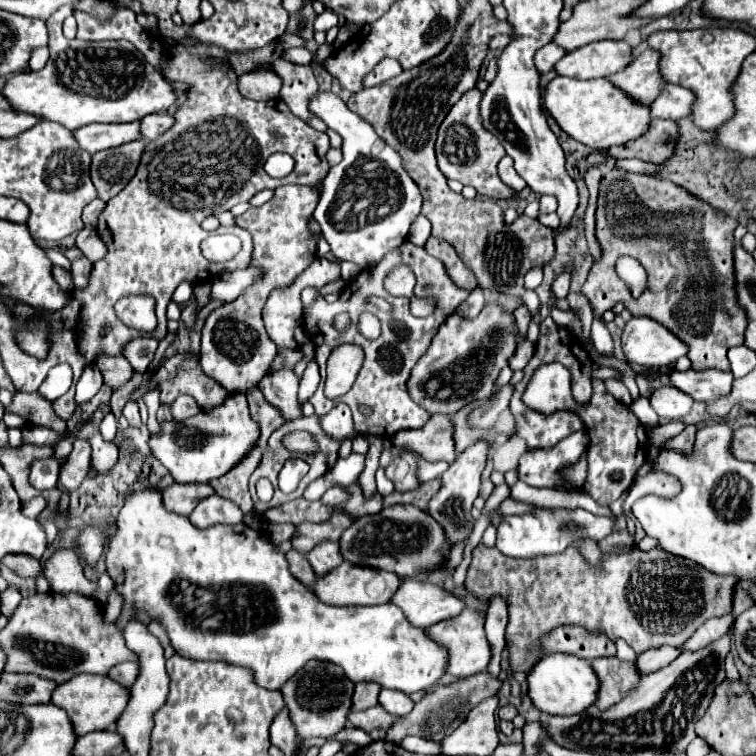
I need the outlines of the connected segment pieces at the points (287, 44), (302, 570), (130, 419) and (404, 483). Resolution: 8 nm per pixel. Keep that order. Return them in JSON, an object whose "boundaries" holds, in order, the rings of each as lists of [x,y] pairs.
{"boundaries":[[[[284,33],[280,37],[280,42],[284,50],[293,48],[293,47],[304,47],[305,39],[299,37],[299,35]]],[[[291,549],[287,553],[287,561],[289,561],[289,567],[291,567],[291,573],[305,585],[313,585],[315,583],[315,573],[307,561],[307,557],[295,549]]],[[[127,403],[125,405],[125,409],[123,409],[123,415],[125,415],[125,419],[127,419],[127,423],[131,425],[131,427],[139,427],[141,425],[141,417],[139,417],[139,409],[137,409],[137,403]]],[[[403,451],[385,469],[385,475],[389,481],[393,481],[395,491],[413,491],[421,483],[417,479],[417,457],[411,451]]]]}

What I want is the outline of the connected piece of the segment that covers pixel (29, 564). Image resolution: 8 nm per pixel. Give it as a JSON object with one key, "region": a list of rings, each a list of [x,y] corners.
{"region":[[[5,555],[3,565],[13,569],[21,577],[35,577],[37,573],[41,573],[39,561],[35,561],[35,557],[31,555]]]}

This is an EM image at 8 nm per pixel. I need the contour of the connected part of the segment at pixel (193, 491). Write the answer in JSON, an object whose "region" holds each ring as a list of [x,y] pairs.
{"region":[[[173,483],[169,489],[165,489],[163,493],[163,501],[167,505],[167,509],[171,509],[173,513],[179,515],[189,515],[191,509],[195,509],[195,505],[203,499],[213,495],[215,489],[209,483]]]}

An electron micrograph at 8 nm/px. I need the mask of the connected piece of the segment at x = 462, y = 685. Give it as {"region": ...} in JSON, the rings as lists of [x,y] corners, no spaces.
{"region":[[[487,671],[483,673],[477,673],[477,675],[471,675],[467,679],[459,679],[455,683],[449,683],[449,685],[437,685],[435,689],[431,689],[427,693],[425,699],[421,699],[415,709],[407,715],[407,717],[401,717],[389,731],[387,731],[387,739],[391,743],[399,743],[403,737],[407,735],[419,735],[419,737],[425,737],[425,739],[443,739],[447,737],[449,733],[453,733],[469,715],[469,711],[479,705],[479,701],[483,701],[483,697],[491,697],[497,693],[497,689],[501,687],[501,679],[499,677],[493,677],[489,675]]]}

